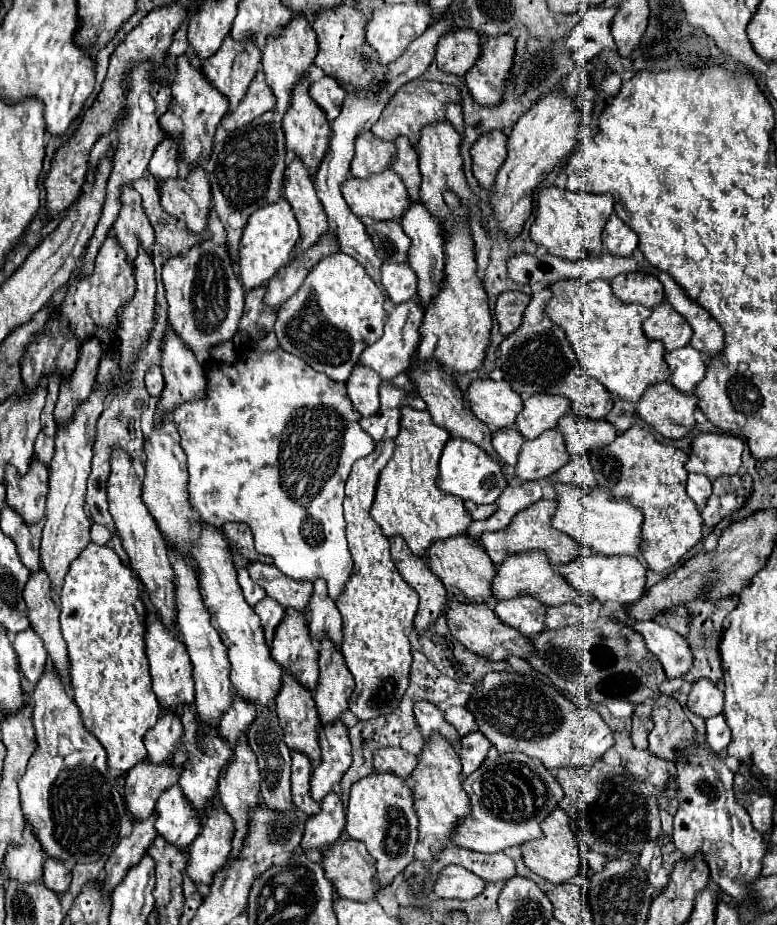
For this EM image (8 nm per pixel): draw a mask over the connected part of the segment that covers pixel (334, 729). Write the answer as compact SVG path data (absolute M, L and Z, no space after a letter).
M343 722L337 726L325 726L319 732L321 764L311 776L311 798L321 802L341 782L345 770L351 766L351 744Z

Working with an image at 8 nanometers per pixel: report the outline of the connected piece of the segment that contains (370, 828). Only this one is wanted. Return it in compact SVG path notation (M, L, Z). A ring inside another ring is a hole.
M393 772L385 774L369 774L355 782L349 792L347 804L347 826L345 832L367 846L367 852L377 862L375 880L381 886L391 884L391 880L401 874L413 858L413 850L417 844L417 814L413 808L413 780L399 778Z

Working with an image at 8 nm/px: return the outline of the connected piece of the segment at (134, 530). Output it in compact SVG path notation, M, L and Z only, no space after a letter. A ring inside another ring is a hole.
M113 450L111 476L109 476L109 484L107 484L107 496L109 496L109 512L111 512L113 520L115 520L117 534L123 540L123 548L125 548L125 552L129 556L131 568L137 572L139 580L147 588L149 600L157 608L157 614L159 614L161 622L167 628L173 628L175 626L175 618L177 618L177 610L175 610L173 568L171 568L171 560L167 556L169 548L167 548L165 538L161 536L155 520L147 512L147 506L143 502L141 480L137 478L129 456L125 452L121 452L121 450Z

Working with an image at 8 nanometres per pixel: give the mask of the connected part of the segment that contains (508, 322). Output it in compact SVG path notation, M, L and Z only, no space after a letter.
M503 292L495 304L495 318L499 322L501 334L509 336L521 324L523 310L529 304L529 294L525 292Z

